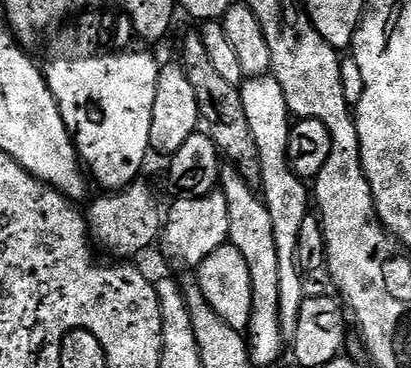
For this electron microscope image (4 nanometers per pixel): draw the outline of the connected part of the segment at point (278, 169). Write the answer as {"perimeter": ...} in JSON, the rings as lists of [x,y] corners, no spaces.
{"perimeter":[[[268,75],[258,79],[244,80],[241,86],[246,118],[249,119],[249,130],[256,139],[257,150],[260,152],[261,179],[263,180],[261,196],[269,211],[269,219],[273,219],[273,239],[277,243],[277,264],[281,278],[281,323],[284,334],[294,334],[297,327],[297,315],[305,296],[303,290],[304,274],[297,267],[297,235],[301,232],[301,223],[309,216],[308,186],[295,176],[287,167],[287,144],[289,143],[289,114],[285,95],[274,77]]]}

